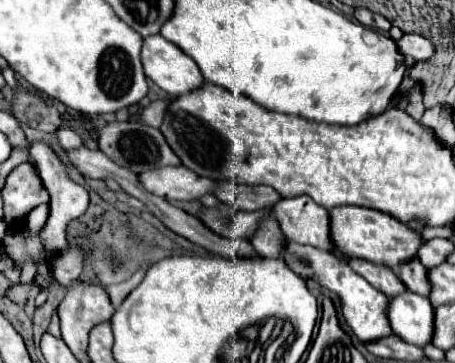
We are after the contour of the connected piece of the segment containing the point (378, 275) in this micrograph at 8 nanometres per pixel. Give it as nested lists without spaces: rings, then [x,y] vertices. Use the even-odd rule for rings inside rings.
[[[350,259],[348,265],[354,273],[362,275],[372,287],[382,291],[384,295],[398,295],[406,289],[402,285],[402,281],[398,279],[398,275],[386,265],[376,265],[376,263],[370,263],[366,259]]]

